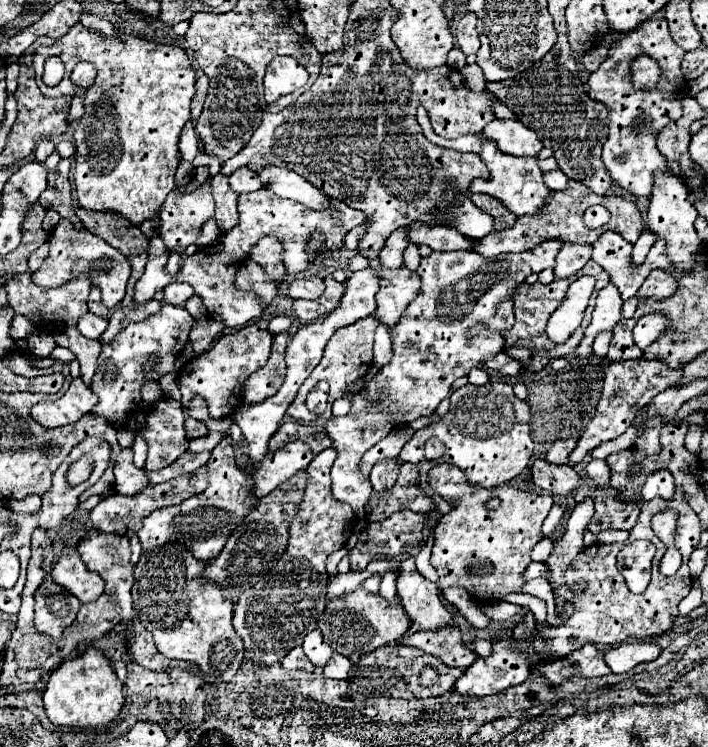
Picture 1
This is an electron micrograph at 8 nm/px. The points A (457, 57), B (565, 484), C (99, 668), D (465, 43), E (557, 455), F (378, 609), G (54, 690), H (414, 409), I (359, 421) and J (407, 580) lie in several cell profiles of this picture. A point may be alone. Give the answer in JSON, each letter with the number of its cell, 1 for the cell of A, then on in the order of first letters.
{"A":1,"B":2,"C":3,"D":4,"E":5,"F":6,"G":3,"H":7,"I":7,"J":8}

